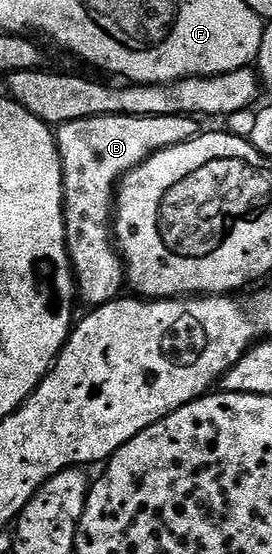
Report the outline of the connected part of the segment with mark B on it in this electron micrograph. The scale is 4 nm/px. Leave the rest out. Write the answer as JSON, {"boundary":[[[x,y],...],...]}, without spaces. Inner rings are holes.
{"boundary":[[[188,114],[167,116],[99,116],[56,127],[63,172],[63,216],[67,252],[73,265],[80,301],[96,308],[122,297],[127,267],[113,237],[115,191],[122,178],[152,154],[197,137],[198,119]]]}

